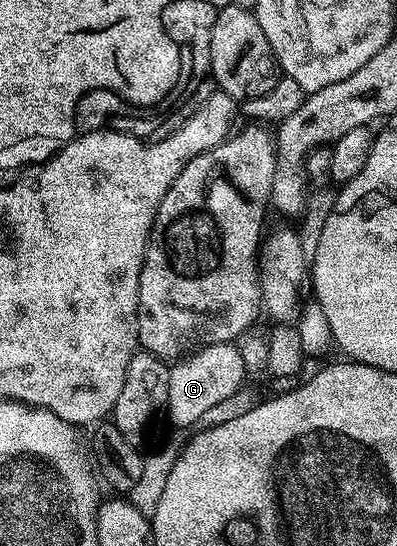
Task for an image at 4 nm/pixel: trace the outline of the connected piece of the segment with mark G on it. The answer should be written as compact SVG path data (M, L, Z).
M226 342L224 344L212 344L195 350L192 354L181 358L170 367L168 397L166 403L166 415L169 416L177 428L191 428L196 421L201 422L206 412L211 407L218 405L242 386L247 378L247 371L243 359L240 356L237 344Z

